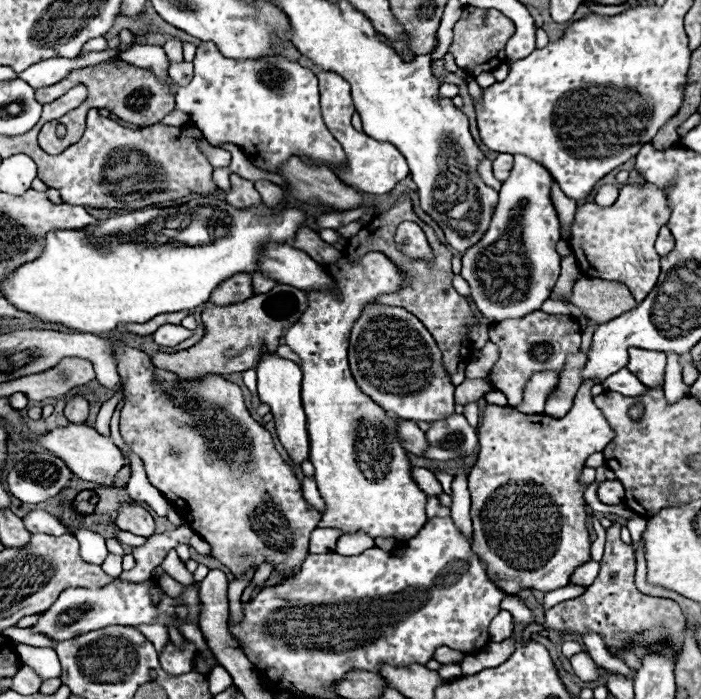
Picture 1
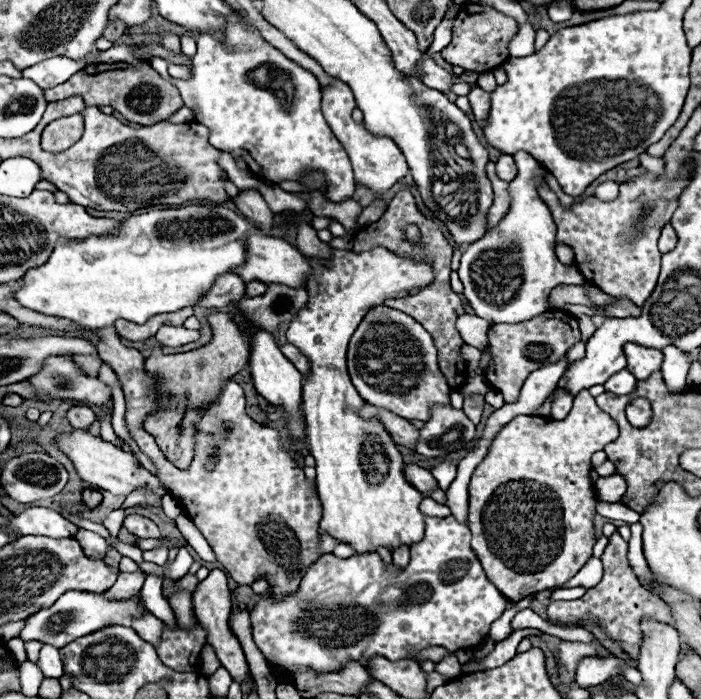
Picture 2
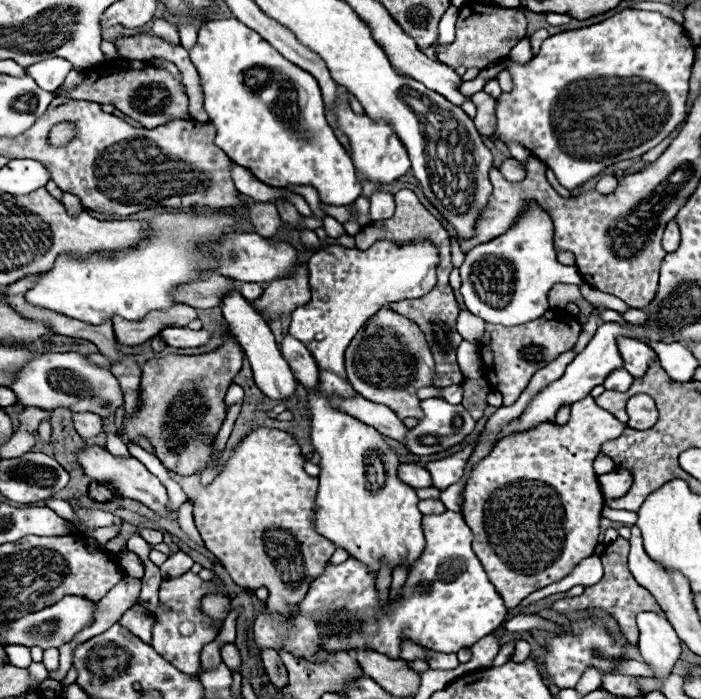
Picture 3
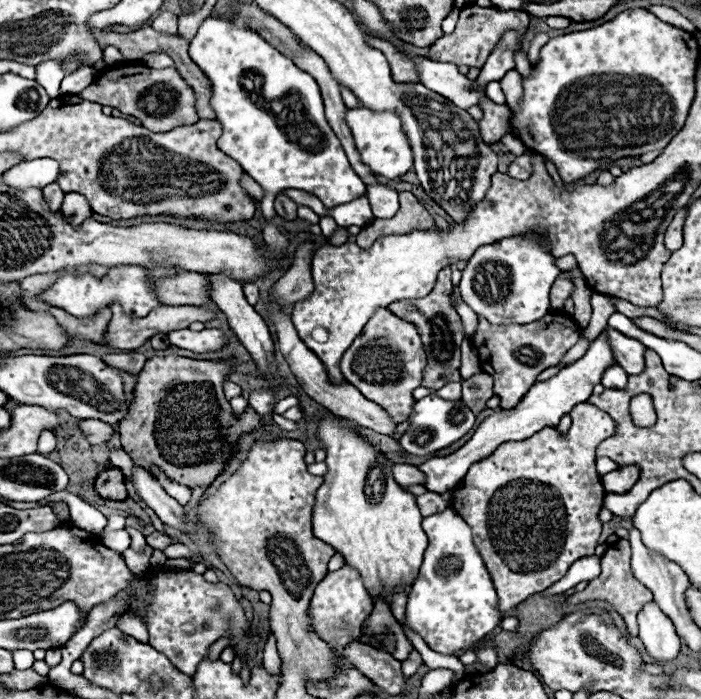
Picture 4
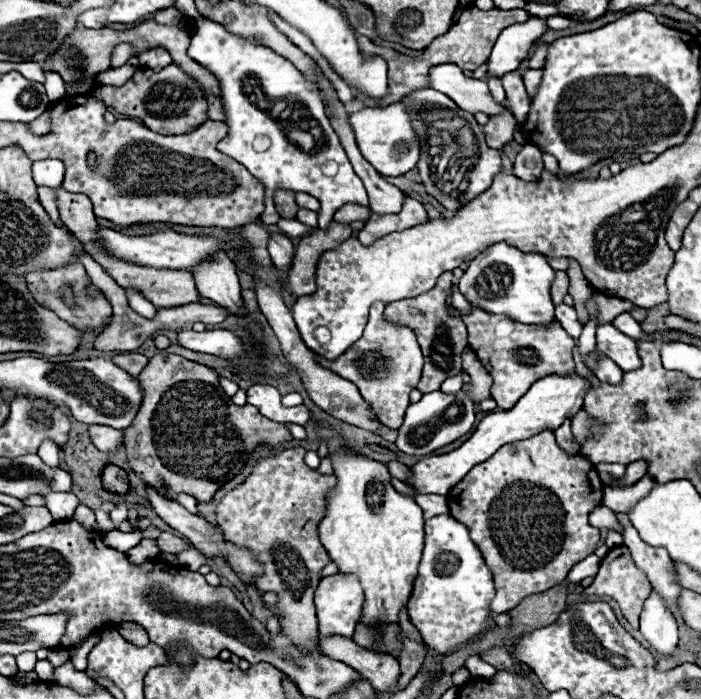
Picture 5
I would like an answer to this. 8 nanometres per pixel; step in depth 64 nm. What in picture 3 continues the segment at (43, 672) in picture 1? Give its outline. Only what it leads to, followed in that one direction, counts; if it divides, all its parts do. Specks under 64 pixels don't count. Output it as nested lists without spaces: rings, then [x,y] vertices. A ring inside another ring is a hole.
[[[46,648],[42,662],[44,662],[48,672],[56,672],[58,670],[58,650],[56,648]]]

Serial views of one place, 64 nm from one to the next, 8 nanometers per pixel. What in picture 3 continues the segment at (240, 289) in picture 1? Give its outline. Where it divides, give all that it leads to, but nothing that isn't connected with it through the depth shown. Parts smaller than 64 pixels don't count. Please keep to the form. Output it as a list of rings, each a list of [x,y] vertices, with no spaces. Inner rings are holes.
[[[214,274],[206,280],[196,280],[194,284],[190,284],[190,288],[178,288],[178,292],[174,292],[174,300],[194,308],[214,308],[222,304],[222,298],[228,292],[238,288],[240,284],[236,280]]]

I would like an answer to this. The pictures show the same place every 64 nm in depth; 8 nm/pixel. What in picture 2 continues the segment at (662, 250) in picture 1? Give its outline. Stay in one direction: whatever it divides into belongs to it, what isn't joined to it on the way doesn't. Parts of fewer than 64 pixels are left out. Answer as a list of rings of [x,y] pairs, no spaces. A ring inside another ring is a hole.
[[[666,224],[666,226],[662,228],[660,240],[658,240],[658,250],[664,254],[664,252],[674,250],[674,246],[676,246],[676,232],[674,232],[674,228],[672,228],[670,224]]]

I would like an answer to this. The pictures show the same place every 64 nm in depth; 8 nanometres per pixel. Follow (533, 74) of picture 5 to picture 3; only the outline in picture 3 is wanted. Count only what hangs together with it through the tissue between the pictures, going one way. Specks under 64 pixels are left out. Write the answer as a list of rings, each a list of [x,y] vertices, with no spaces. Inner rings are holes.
[[[524,36],[524,38],[510,50],[510,56],[508,56],[508,58],[518,60],[518,62],[526,62],[526,60],[530,60],[530,56],[532,56],[532,50],[530,50],[530,38]]]

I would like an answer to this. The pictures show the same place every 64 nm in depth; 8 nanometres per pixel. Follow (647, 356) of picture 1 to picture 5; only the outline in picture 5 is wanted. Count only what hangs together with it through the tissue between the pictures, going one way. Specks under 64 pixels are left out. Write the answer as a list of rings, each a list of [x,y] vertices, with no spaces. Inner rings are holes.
[[[612,324],[600,326],[596,330],[596,338],[598,338],[598,348],[602,352],[606,352],[606,356],[610,360],[614,360],[624,372],[632,372],[632,370],[638,370],[642,366],[636,340],[624,336]]]

